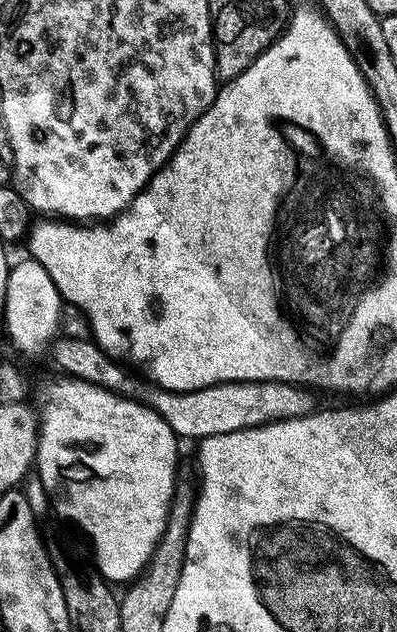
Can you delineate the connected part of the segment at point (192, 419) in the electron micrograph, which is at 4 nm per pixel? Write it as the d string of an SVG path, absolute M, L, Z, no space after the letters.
M61 336L49 349L49 356L68 377L103 387L122 398L141 402L163 416L178 439L191 438L202 442L206 438L230 435L231 432L253 430L272 422L305 418L316 411L316 395L304 387L278 382L232 382L201 389L195 393L171 393L152 383L133 377L120 363L109 358L92 339L80 336Z

